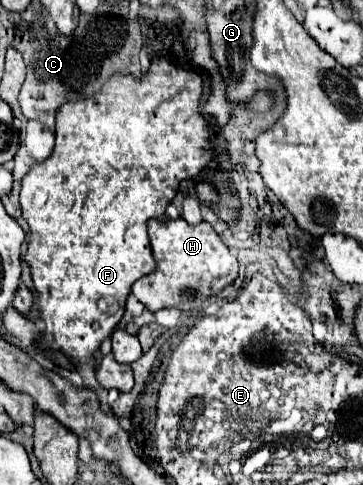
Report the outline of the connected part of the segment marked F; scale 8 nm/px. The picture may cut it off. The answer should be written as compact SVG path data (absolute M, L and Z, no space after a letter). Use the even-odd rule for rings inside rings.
M154 57L150 63L150 69L146 75L134 77L130 73L116 73L108 79L102 89L86 99L76 99L70 103L64 103L58 113L56 113L56 147L52 155L40 163L34 163L26 177L22 179L22 191L20 191L20 209L22 217L30 225L30 243L28 243L28 253L26 261L30 263L32 269L32 281L38 293L38 309L40 317L46 323L46 329L42 333L42 339L38 341L40 351L62 351L70 359L86 361L92 357L92 353L100 347L100 343L114 333L118 327L122 315L124 315L124 305L126 297L130 293L130 287L136 279L148 275L154 271L154 257L152 249L148 243L148 233L146 233L146 223L150 217L164 215L166 207L174 199L180 181L196 177L216 155L216 147L210 141L210 131L208 131L208 119L202 113L200 99L202 99L204 83L200 73L193 70L186 70L179 65L167 60L164 57Z

